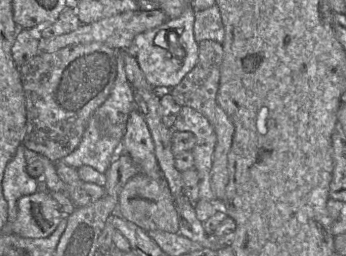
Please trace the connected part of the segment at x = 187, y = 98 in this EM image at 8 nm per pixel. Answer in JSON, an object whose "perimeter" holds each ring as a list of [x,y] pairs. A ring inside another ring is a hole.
{"perimeter":[[[204,40],[198,43],[198,45],[199,59],[196,66],[170,91],[170,93],[181,107],[191,107],[203,114],[215,130],[217,144],[213,154],[212,189],[215,195],[215,203],[218,204],[219,207],[225,196],[225,190],[229,180],[228,153],[232,146],[235,128],[230,118],[217,103],[221,64],[224,56],[223,46],[213,40]]]}

